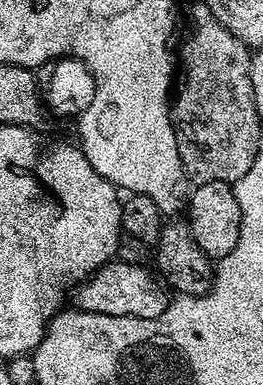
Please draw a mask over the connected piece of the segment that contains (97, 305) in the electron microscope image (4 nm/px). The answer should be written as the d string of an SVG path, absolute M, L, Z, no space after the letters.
M117 259L107 261L95 273L78 282L72 293L73 308L82 309L85 313L140 319L156 319L164 315L164 311L170 306L171 294L167 286L148 270L146 265L133 265Z

